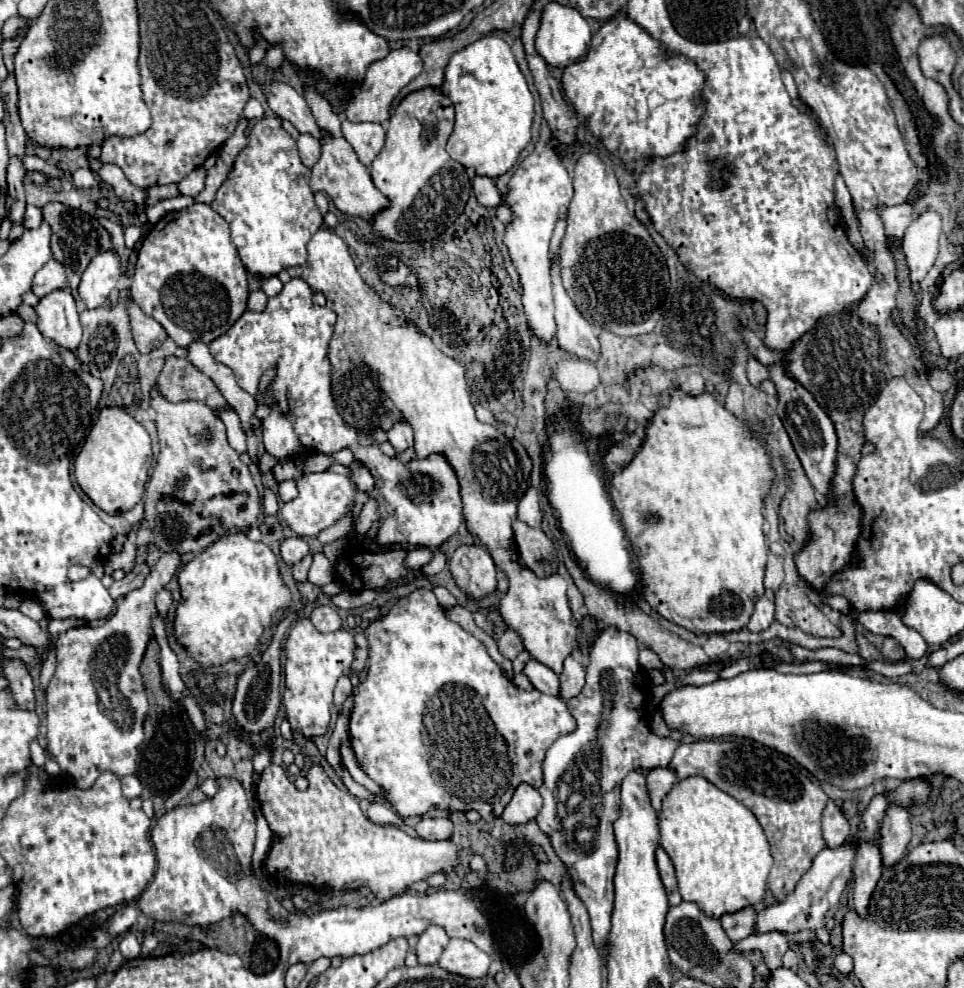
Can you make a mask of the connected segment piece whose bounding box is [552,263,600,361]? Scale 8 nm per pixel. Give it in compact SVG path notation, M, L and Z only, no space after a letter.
M554 263L552 269L552 289L554 289L554 319L558 325L558 345L580 359L596 361L600 357L600 343L594 327L580 315L572 299L566 295L560 281L560 267Z

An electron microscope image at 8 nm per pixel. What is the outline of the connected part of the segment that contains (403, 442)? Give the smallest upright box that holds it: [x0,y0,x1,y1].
[388,421,414,453]

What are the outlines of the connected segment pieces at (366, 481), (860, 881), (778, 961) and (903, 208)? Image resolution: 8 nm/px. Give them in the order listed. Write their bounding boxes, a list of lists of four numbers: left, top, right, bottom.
[[350,461,376,493],[854,845,882,917],[734,933,788,969],[878,203,912,239]]

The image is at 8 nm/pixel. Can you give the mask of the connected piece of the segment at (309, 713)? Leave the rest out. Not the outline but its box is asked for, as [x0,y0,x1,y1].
[284,619,354,739]

